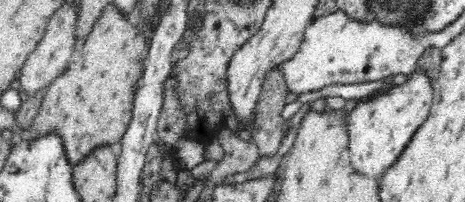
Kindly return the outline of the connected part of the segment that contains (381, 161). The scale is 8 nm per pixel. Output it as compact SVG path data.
M416 71L402 85L387 94L360 102L349 113L347 125L350 164L358 175L380 178L398 161L418 128L424 123L434 101L433 84L426 74Z

